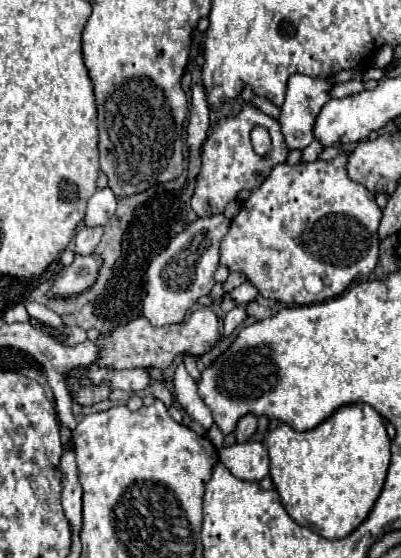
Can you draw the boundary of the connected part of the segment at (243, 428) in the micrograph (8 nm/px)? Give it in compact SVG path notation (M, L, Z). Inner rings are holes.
M254 414L242 416L242 418L238 420L238 424L236 424L236 430L234 430L236 440L238 440L238 442L250 440L250 436L256 432L256 426L258 426L258 418L256 418Z

